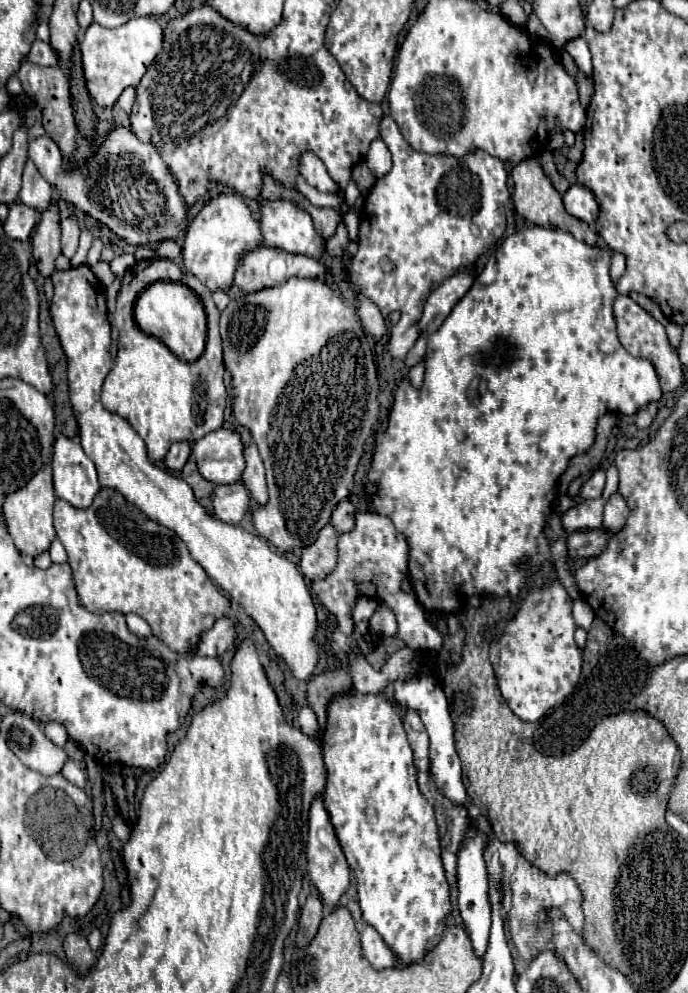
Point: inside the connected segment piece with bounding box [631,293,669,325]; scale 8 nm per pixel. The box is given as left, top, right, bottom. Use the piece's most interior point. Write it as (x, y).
(648, 304)

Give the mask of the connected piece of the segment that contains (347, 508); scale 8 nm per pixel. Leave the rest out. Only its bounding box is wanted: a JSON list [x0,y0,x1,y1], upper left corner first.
[331,501,357,533]

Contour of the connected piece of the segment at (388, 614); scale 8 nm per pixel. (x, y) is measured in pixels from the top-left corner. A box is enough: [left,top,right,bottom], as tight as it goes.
[369,607,397,637]

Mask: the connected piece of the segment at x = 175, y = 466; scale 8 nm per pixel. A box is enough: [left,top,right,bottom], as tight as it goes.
[165,441,191,473]

